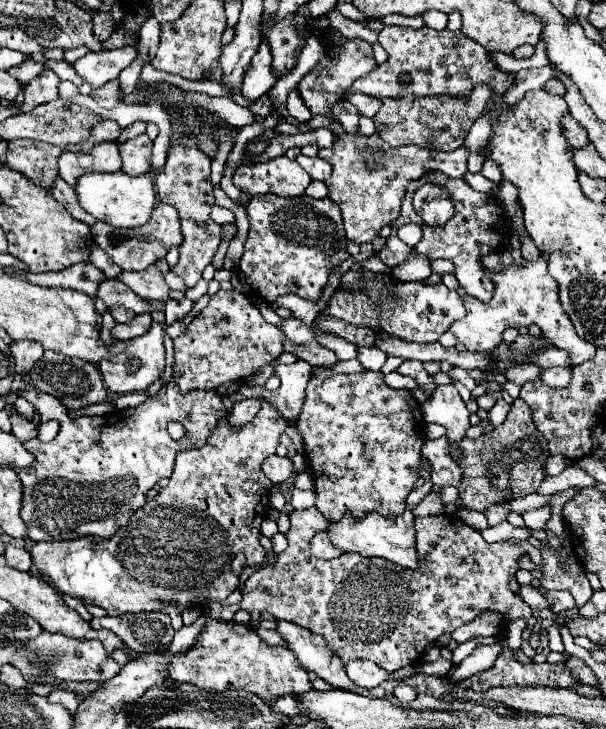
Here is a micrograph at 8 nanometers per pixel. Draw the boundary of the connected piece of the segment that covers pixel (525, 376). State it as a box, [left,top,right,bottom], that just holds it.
[503,363,543,385]

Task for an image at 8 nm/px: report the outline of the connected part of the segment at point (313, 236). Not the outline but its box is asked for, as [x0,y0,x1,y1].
[239,195,351,303]

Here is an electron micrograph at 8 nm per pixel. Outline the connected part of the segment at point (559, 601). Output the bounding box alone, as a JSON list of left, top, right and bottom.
[545,591,575,613]

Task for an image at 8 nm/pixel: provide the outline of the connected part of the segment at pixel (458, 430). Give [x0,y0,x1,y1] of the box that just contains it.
[421,385,469,459]

